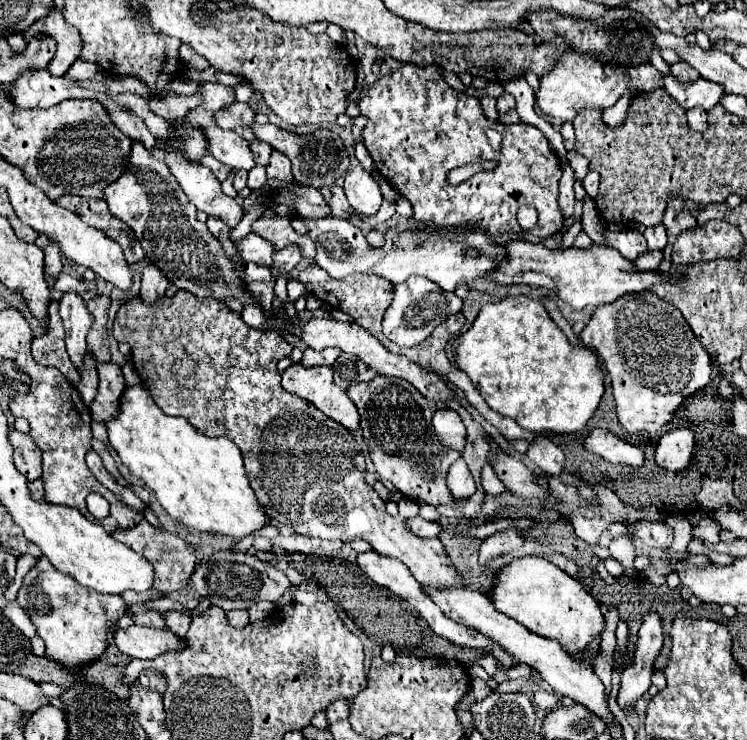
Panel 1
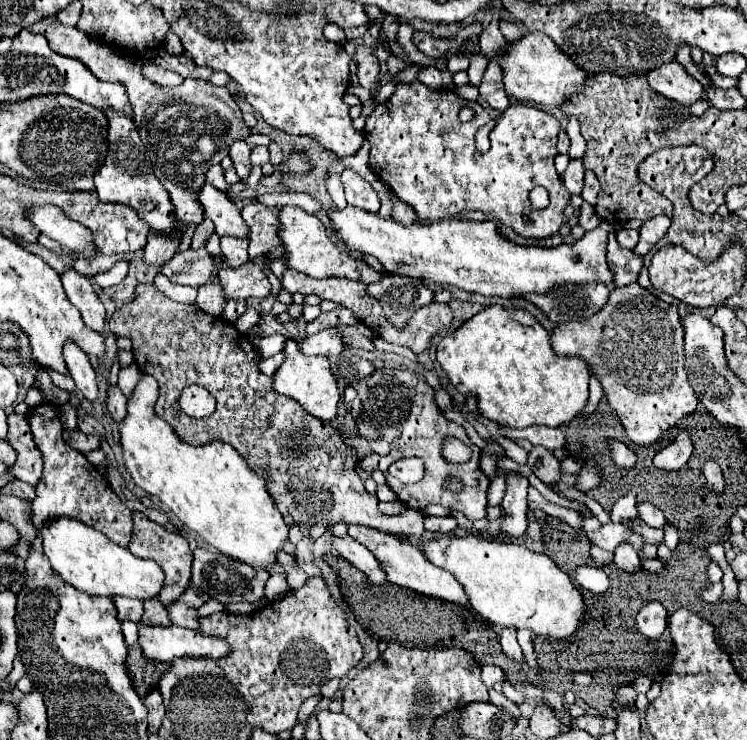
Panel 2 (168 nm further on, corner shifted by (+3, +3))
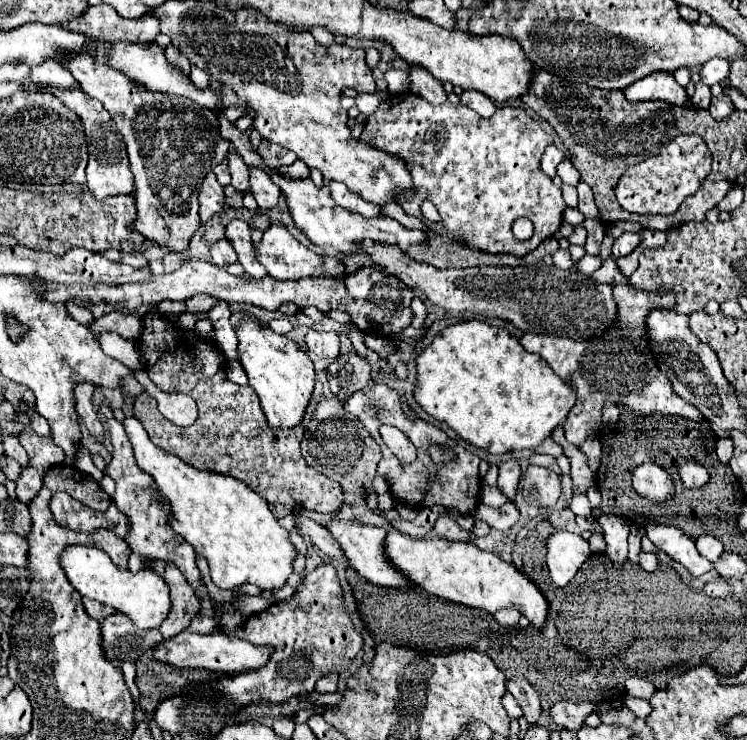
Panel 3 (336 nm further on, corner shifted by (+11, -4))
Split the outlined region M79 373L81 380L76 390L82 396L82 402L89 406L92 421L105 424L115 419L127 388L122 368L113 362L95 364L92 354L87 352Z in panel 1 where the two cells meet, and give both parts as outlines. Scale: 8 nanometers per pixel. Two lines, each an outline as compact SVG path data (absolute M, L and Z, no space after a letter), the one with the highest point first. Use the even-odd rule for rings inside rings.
M87 352L83 368L79 370L81 380L76 390L82 396L82 402L87 406L92 404L96 395L99 385L99 378L97 375L97 364L94 362L92 354Z
M113 362L97 364L99 385L97 395L89 405L93 422L108 423L120 412L120 401L123 398L127 383L122 368Z

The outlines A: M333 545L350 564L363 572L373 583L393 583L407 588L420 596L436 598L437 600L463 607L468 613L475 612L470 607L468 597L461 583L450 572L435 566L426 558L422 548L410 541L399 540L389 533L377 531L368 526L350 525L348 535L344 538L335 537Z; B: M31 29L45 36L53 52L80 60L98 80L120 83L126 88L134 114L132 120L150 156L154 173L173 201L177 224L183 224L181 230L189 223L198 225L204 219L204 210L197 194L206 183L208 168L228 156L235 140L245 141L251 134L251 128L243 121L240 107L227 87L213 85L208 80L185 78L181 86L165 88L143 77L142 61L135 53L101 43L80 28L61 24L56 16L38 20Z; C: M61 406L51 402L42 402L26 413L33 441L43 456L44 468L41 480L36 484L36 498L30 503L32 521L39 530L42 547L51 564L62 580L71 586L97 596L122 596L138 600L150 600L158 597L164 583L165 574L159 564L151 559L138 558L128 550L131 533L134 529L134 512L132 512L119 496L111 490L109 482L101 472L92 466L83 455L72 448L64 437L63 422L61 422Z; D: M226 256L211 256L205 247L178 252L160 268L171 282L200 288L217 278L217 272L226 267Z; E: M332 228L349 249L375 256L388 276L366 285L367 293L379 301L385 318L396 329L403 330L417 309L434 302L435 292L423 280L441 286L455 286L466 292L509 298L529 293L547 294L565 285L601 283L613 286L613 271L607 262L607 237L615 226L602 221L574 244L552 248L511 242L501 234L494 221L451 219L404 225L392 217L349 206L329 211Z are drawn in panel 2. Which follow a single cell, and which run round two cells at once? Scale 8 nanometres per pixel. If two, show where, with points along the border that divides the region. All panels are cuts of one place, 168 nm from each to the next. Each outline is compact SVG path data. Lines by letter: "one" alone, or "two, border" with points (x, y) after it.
A: two, border (347, 535), (362, 543), (376, 558), (384, 569), (387, 581)
B: one
C: two, border (39, 530), (49, 518), (68, 515), (102, 531), (115, 543), (127, 548)
D: one
E: two, border (388, 273), (395, 272), (411, 275), (422, 280)

